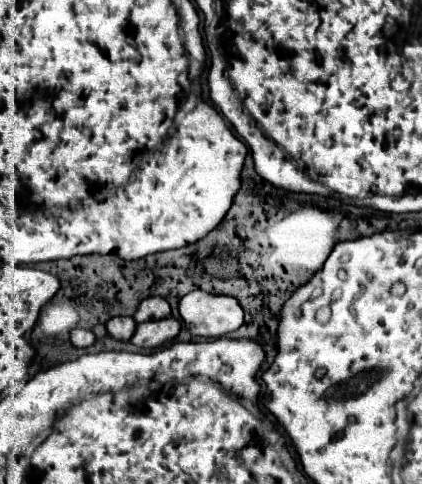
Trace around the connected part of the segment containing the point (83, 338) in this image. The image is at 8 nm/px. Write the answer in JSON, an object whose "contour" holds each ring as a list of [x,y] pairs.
{"contour":[[[72,329],[70,331],[70,341],[74,347],[90,347],[96,341],[96,335],[90,329]]]}

